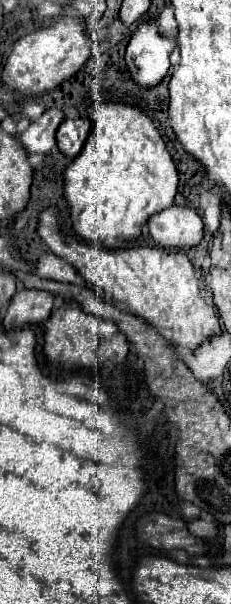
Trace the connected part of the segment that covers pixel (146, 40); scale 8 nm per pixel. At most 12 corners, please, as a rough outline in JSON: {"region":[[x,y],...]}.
{"region":[[139,26],[125,52],[133,82],[157,86],[175,42]]}

